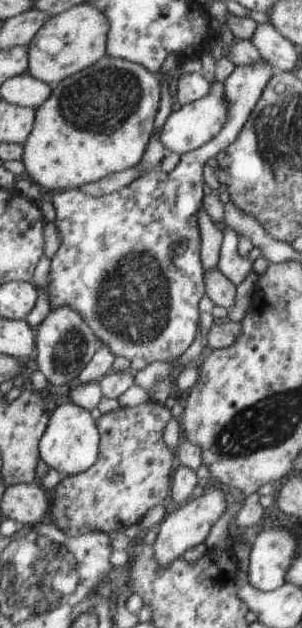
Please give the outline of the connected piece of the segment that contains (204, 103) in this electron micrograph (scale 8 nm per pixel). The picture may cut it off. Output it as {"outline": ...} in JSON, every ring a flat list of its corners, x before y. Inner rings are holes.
{"outline":[[219,81,210,84,209,95,182,105,178,111,171,112,161,128,161,143,165,149,182,156,211,141,223,129,223,125,227,123,227,115,229,115,229,107,227,107,229,103,225,99,225,85]]}

